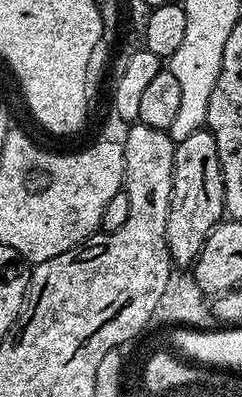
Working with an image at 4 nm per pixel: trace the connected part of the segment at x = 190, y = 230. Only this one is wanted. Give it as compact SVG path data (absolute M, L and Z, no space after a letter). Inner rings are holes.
M207 128L194 131L194 135L186 135L186 139L175 142L175 147L164 239L172 261L177 266L188 267L200 254L205 239L212 234L212 228L220 224L225 216L224 184L220 175L218 149Z

